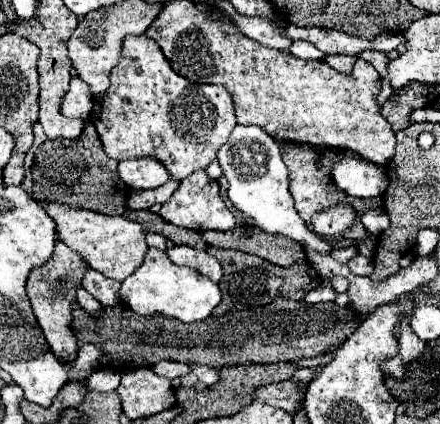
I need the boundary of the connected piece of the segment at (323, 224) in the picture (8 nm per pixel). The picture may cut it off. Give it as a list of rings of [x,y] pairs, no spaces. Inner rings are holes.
[[[333,204],[327,210],[321,210],[313,214],[311,226],[315,232],[321,236],[329,238],[341,238],[347,228],[353,226],[355,220],[355,210],[349,204]]]

